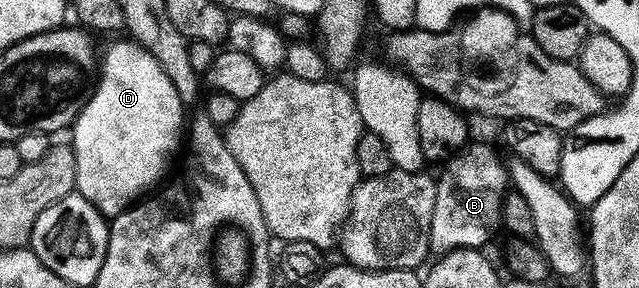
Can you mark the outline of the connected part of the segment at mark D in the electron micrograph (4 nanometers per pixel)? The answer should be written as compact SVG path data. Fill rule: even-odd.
M125 40L113 43L104 54L102 51L96 88L91 99L84 104L83 111L75 117L75 125L70 131L72 134L69 142L77 160L75 185L78 193L89 199L104 216L120 214L136 200L142 199L152 189L150 186L154 182L164 181L163 173L166 172L175 149L178 146L180 149L181 135L185 130L183 113L185 107L178 98L177 89L145 47L132 40Z

